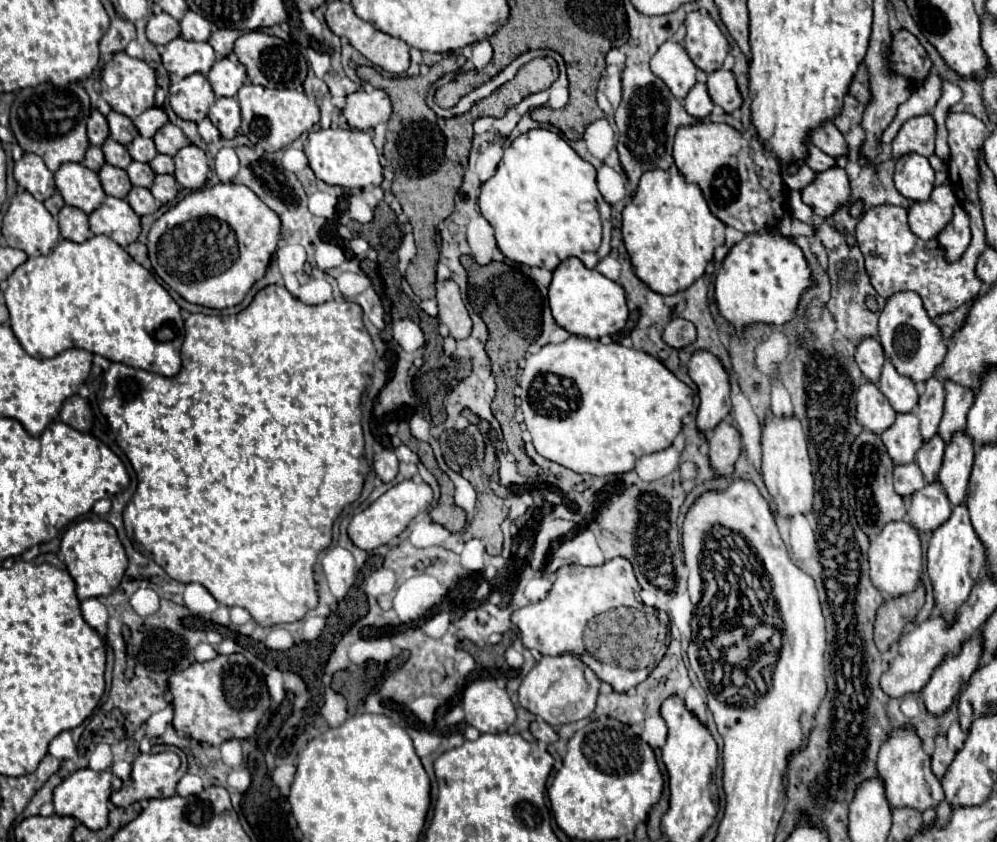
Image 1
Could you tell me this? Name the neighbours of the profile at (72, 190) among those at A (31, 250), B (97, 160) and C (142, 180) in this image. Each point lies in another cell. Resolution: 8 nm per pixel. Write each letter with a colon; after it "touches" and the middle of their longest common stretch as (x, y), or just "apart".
A: apart
B: touches (89, 168)
C: apart

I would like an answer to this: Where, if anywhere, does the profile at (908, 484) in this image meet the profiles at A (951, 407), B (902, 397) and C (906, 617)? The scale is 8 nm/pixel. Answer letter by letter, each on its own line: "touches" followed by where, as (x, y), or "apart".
A: apart
B: apart
C: apart

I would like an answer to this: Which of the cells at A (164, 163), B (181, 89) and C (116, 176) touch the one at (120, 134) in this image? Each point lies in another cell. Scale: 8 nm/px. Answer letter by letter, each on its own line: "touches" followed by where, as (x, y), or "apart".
A: apart
B: apart
C: apart

